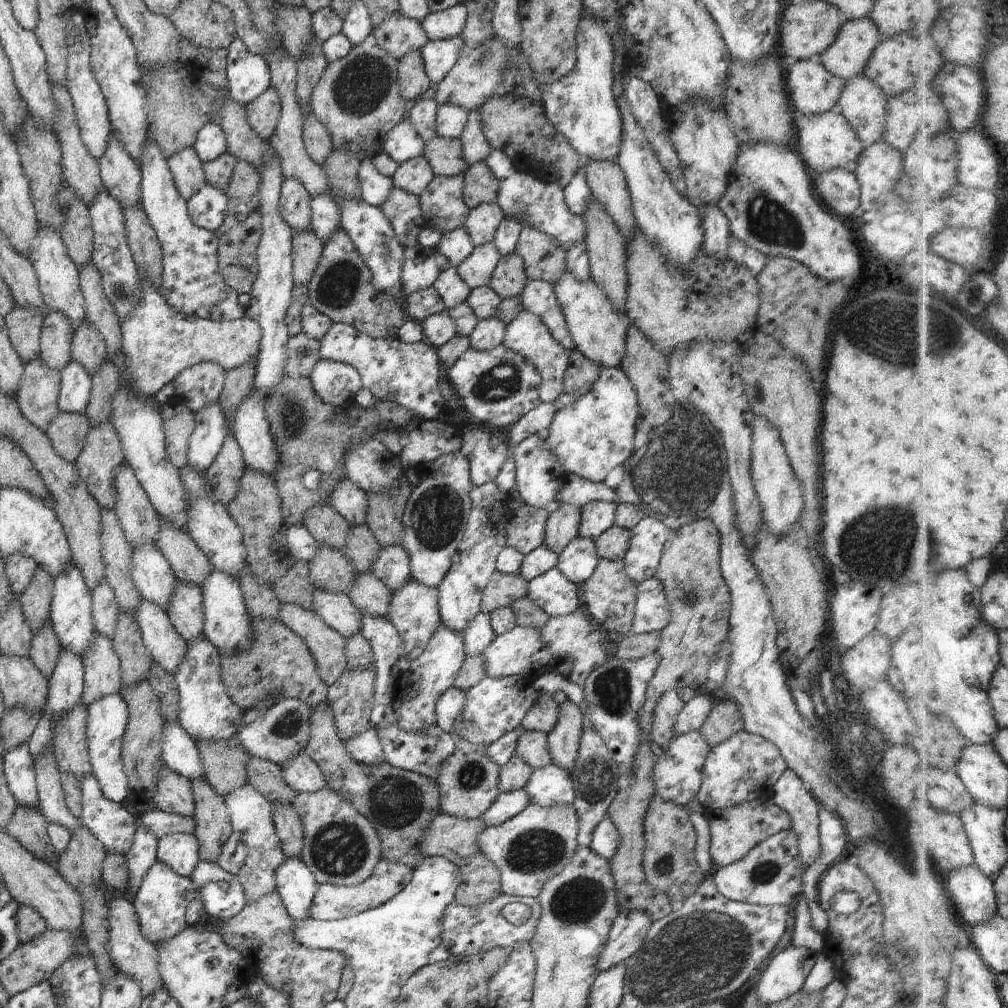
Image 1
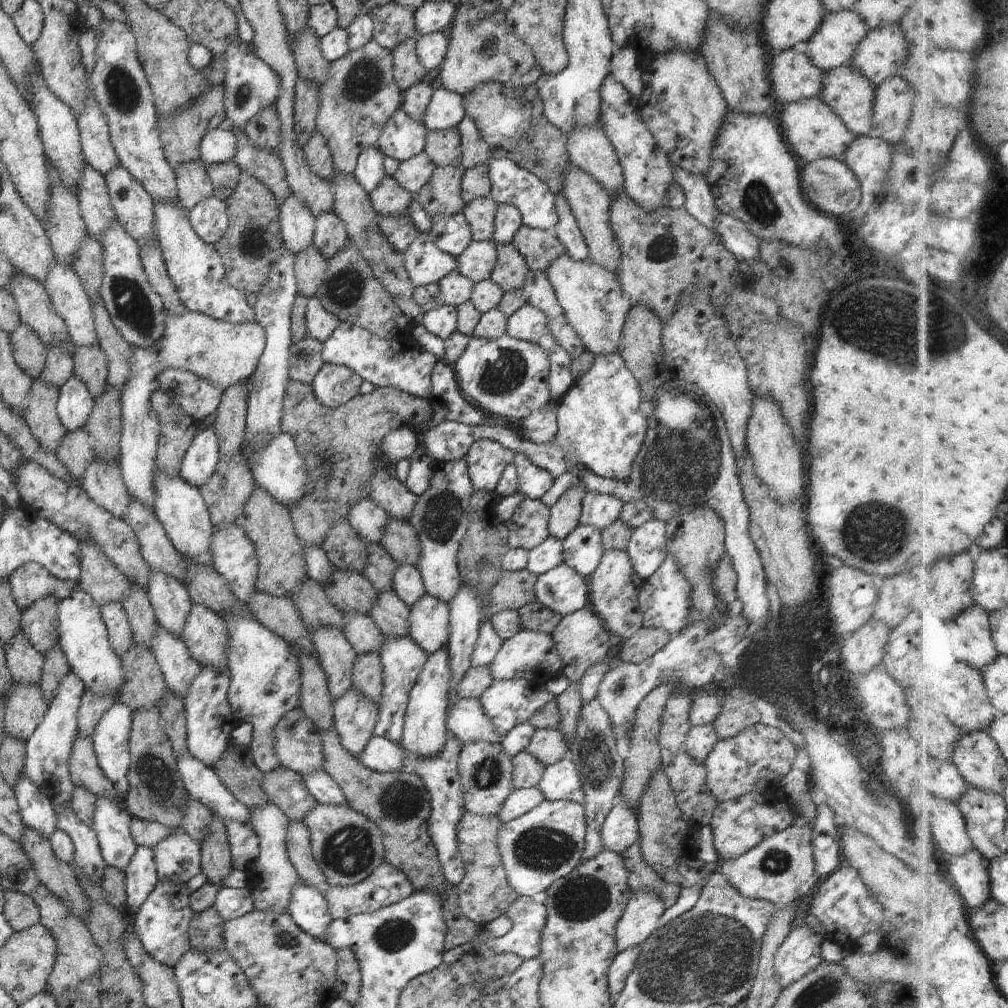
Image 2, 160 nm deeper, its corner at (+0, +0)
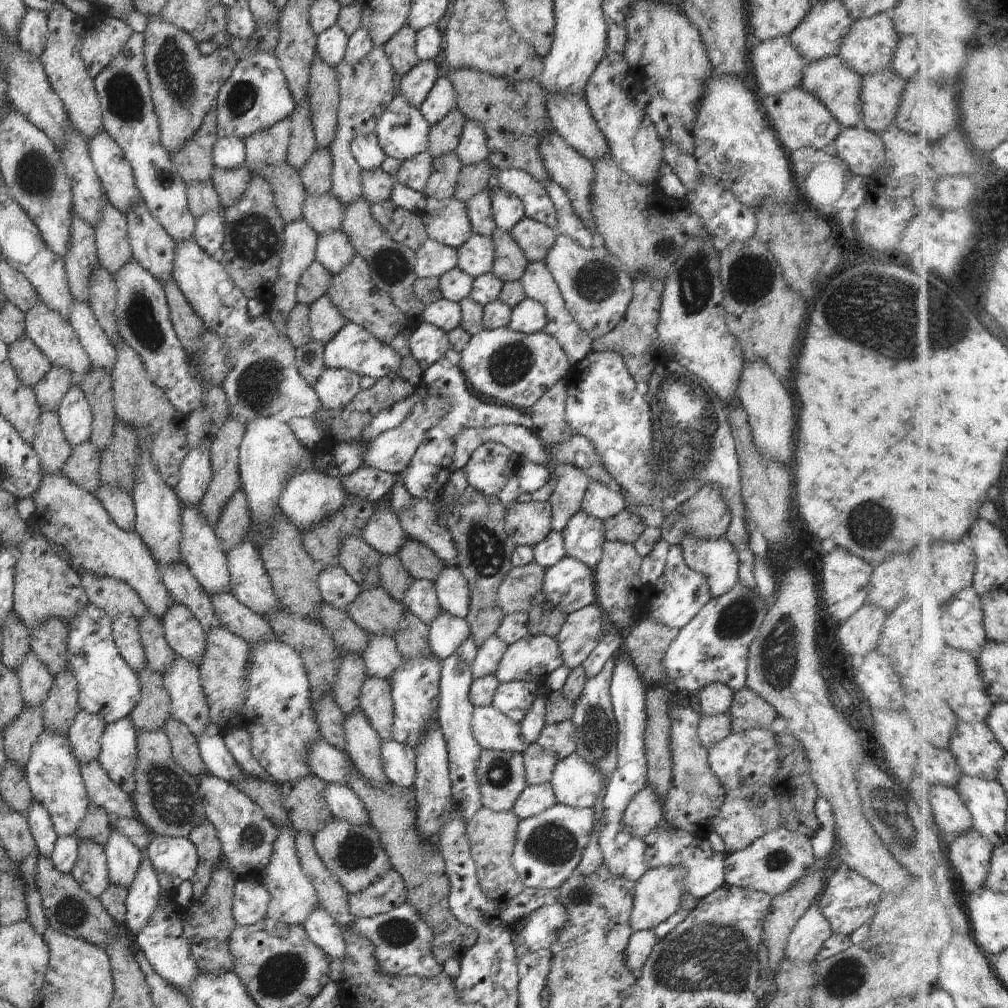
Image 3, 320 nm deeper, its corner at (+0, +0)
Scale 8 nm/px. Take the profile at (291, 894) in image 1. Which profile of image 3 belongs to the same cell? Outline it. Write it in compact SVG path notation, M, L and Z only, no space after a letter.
M321 906L309 915L308 920L303 922L303 927L310 940L328 955L329 982L338 984L341 980L343 958L347 953L344 930Z

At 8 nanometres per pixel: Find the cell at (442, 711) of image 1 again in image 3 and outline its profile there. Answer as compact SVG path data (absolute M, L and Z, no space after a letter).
M475 707L472 715L474 738L483 749L523 753L530 744L521 735L521 726L496 707Z

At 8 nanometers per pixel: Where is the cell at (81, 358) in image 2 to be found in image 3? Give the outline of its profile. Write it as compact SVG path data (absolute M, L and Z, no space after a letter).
M91 366L91 370L84 377L79 388L82 389L84 396L89 400L93 414L90 441L102 452L111 445L117 419L113 410L114 399L111 375Z

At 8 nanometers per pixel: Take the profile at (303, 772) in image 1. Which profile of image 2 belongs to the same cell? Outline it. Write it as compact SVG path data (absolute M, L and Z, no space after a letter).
M314 771L303 777L308 792L318 803L335 807L348 806L345 794L326 771Z

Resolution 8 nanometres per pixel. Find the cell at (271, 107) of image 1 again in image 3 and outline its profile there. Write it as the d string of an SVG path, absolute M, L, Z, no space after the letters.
M285 118L274 126L258 131L243 140L245 144L245 161L243 166L249 170L250 174L256 174L257 167L261 165L287 162L291 124L291 119Z

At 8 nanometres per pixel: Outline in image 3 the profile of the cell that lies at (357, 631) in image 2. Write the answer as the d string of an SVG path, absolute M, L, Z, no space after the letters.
M374 634L368 636L369 641L362 654L367 676L384 679L390 683L393 672L396 672L403 663L403 656L394 638Z

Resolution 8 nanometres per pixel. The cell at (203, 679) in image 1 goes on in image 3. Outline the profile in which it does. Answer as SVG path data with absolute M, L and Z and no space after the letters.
M209 722L204 734L196 738L207 772L236 787L243 772L226 748L223 732L214 723Z

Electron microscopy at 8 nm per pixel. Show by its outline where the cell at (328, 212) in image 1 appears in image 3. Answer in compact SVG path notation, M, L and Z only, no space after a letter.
M342 230L326 231L318 237L315 260L323 264L332 275L341 273L355 254L355 248Z

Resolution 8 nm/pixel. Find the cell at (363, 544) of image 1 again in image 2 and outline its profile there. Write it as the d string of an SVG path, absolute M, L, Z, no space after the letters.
M367 543L367 553L368 562L363 575L380 593L392 590L392 578L398 563L378 543Z

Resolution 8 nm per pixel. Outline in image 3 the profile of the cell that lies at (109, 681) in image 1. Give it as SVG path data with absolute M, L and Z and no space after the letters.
M84 709L78 711L75 721L69 728L69 743L72 745L74 756L80 763L99 760L101 736L105 729L101 716L89 713Z

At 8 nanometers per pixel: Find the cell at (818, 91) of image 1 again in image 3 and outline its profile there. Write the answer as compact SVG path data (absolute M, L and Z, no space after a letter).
M787 35L763 41L751 41L749 48L750 68L753 78L763 96L784 92L792 87L800 87L801 74L807 60L792 46Z

